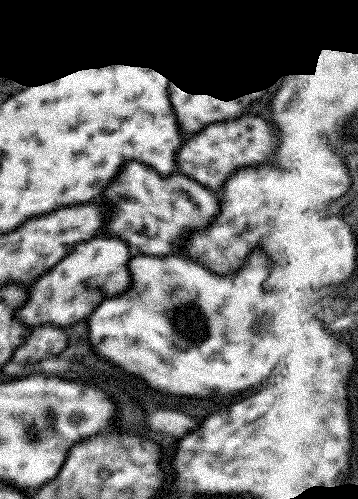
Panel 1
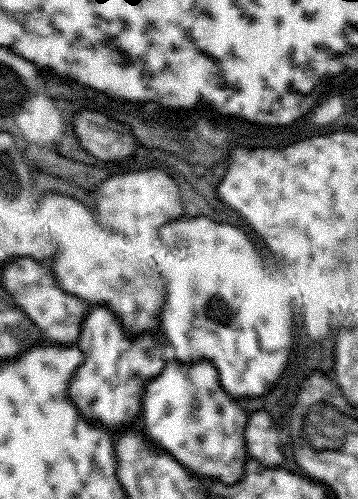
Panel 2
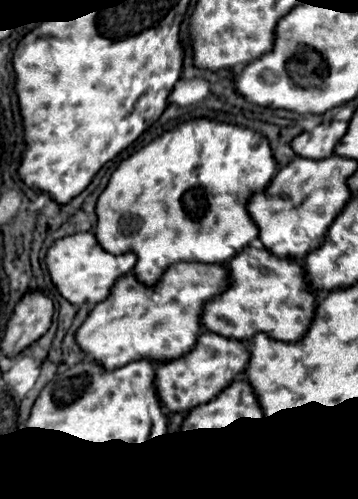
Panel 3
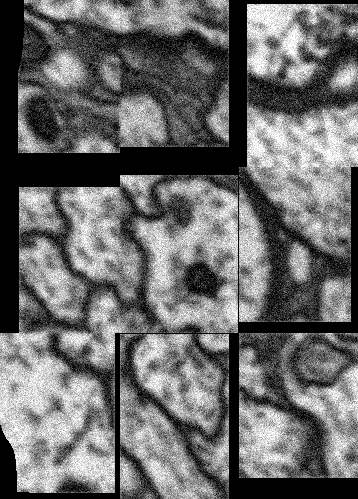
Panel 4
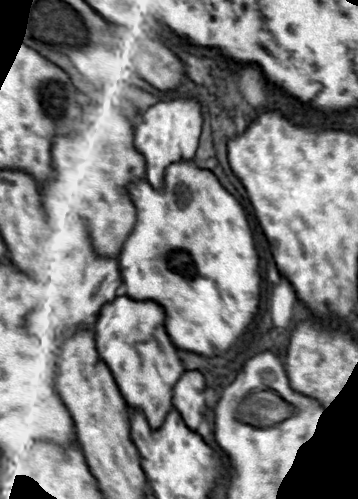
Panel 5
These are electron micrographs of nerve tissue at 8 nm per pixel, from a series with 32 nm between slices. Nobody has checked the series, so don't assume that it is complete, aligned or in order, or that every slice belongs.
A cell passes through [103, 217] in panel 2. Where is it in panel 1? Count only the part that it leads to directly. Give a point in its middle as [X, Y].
[318, 252]

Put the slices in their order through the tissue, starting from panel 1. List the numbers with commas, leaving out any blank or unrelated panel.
1, 3, 5, 4, 2

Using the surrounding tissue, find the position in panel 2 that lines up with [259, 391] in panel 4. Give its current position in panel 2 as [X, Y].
[270, 457]

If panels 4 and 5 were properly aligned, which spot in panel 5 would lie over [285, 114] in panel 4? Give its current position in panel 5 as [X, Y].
[303, 134]

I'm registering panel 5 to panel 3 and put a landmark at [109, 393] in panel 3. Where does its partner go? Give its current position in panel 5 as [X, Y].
[29, 124]

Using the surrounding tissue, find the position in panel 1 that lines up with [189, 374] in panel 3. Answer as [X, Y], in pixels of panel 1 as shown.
[232, 152]

